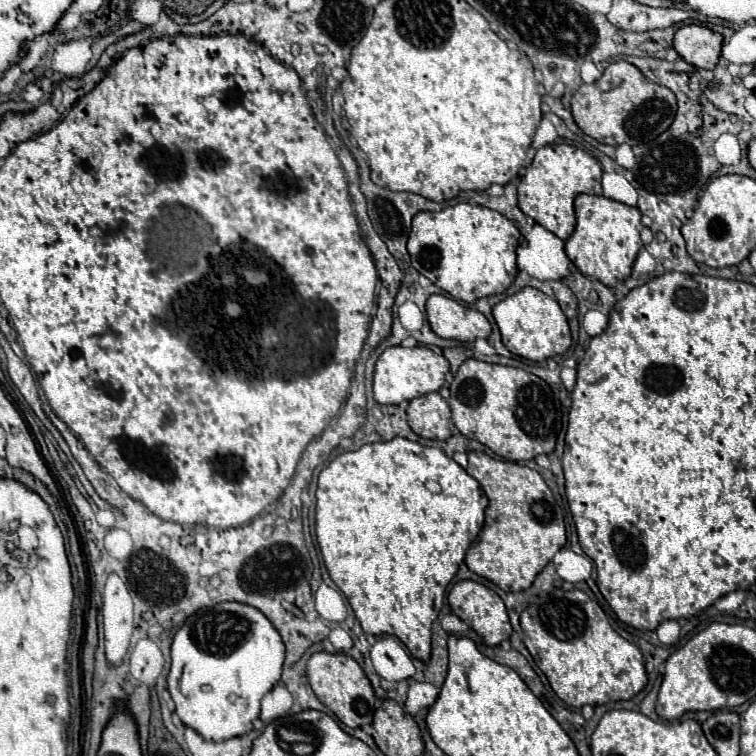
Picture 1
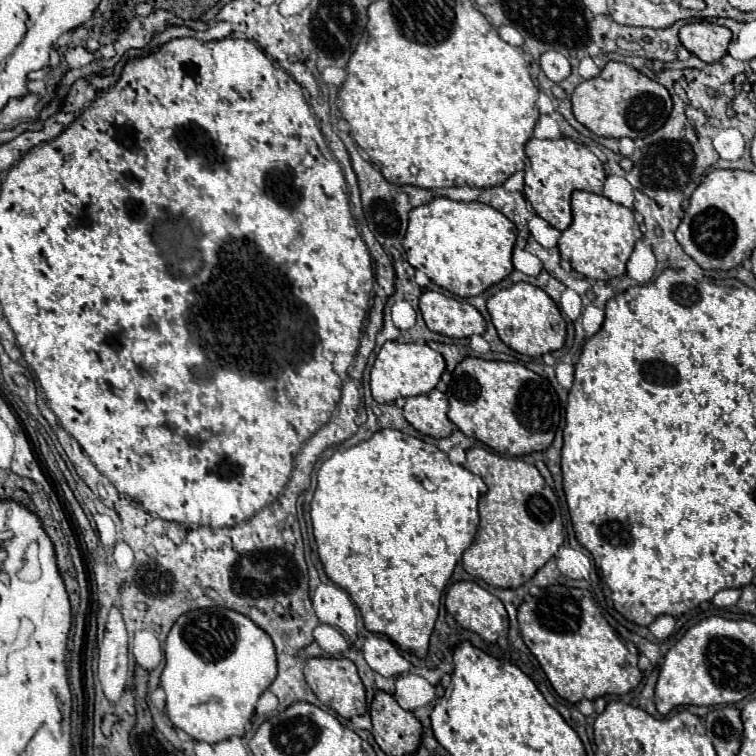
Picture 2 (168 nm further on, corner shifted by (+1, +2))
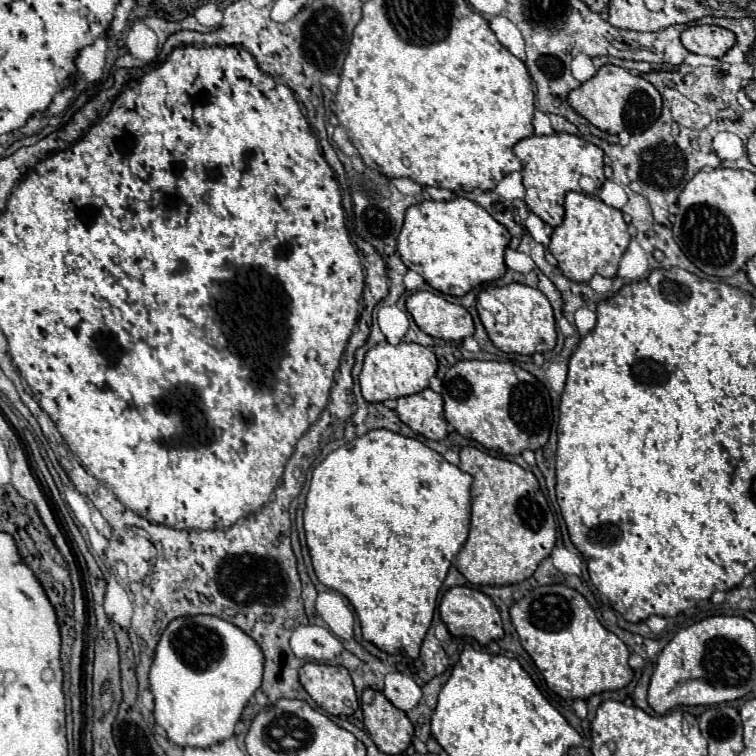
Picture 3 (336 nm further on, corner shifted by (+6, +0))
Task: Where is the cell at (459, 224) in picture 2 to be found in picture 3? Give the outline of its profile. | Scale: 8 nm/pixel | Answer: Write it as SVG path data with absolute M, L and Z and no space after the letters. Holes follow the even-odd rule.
M466 198L448 202L424 200L410 206L398 236L398 252L406 268L418 272L434 290L456 298L480 284L504 276L504 252L508 244L508 230L504 230L504 226L500 226L500 222L496 222L480 204Z

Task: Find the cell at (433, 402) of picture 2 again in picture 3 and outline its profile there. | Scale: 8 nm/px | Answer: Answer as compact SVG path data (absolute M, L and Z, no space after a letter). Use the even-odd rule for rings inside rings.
M426 388L418 394L398 398L396 408L398 418L410 426L416 434L422 434L430 440L442 440L446 436L446 420L444 420L444 408L442 408L442 396L434 390Z

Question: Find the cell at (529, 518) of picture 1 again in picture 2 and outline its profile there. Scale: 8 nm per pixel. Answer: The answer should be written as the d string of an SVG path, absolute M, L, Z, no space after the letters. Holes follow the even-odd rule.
M469 448L465 468L483 478L487 492L479 498L481 522L473 544L463 552L463 568L489 586L519 588L531 580L563 544L557 496L539 470L519 458L503 458L485 448Z

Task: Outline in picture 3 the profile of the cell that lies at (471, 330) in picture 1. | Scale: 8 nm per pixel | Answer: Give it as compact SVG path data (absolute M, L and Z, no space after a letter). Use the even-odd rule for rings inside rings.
M418 290L406 300L406 308L422 332L444 340L464 340L474 334L470 312L446 298Z

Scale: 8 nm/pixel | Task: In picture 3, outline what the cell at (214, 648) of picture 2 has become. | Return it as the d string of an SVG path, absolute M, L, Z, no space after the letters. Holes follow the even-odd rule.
M186 616L172 620L156 646L156 658L150 668L150 690L156 704L156 724L160 724L166 730L168 740L178 746L208 748L216 742L232 738L234 726L240 720L244 706L260 688L262 666L264 654L260 646L238 626L216 616Z

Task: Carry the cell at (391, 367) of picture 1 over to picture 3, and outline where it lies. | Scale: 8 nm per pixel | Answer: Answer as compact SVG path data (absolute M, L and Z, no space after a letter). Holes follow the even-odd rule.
M380 342L374 348L370 348L364 358L364 366L360 372L362 396L368 402L384 402L388 398L402 398L422 392L428 388L428 380L436 374L436 368L438 360L426 346L412 342L400 342L392 346L388 342Z

